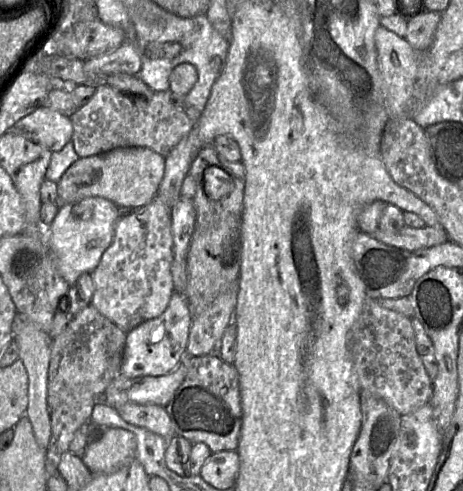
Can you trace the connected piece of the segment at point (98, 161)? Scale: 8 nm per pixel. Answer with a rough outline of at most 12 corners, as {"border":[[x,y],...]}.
{"border":[[120,147],[80,158],[59,207],[103,197],[122,210],[157,196],[165,157]]}

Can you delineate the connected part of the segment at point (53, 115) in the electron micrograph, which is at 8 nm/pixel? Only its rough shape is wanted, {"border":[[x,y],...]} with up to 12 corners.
{"border":[[41,106],[9,131],[57,152],[71,141],[70,116]]}

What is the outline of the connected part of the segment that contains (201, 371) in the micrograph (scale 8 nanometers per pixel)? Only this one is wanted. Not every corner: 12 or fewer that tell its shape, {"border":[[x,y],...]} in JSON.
{"border":[[218,355],[187,357],[164,407],[176,436],[236,451],[239,374]]}

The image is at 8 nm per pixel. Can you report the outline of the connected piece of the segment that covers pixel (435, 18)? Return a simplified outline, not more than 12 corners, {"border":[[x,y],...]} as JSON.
{"border":[[425,11],[408,21],[406,40],[427,51],[441,19]]}

